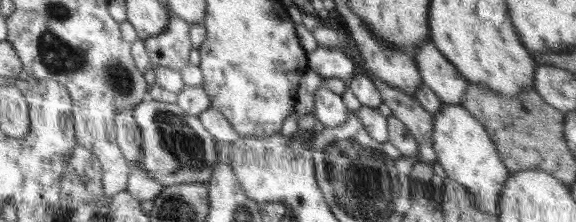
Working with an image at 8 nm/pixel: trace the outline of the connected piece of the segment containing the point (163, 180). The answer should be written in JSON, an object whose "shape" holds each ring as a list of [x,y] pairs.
{"shape":[[[144,98],[132,110],[141,132],[142,159],[140,168],[162,186],[183,183],[205,183],[217,162],[216,139],[207,132],[198,117],[185,114],[177,103]]]}

